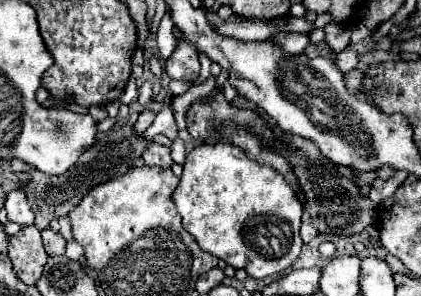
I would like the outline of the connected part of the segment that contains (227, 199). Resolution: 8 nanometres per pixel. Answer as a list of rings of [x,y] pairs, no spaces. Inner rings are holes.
[[[220,141],[192,149],[172,199],[184,229],[196,237],[202,251],[220,257],[234,269],[244,269],[254,279],[280,275],[300,255],[302,203],[296,191],[276,169],[252,161],[232,143]]]

